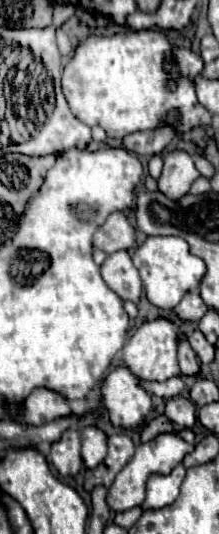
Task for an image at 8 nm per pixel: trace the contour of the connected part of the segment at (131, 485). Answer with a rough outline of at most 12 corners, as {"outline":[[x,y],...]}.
{"outline":[[177,432],[139,444],[115,476],[107,504],[141,506],[151,474],[169,474],[195,444]]}

